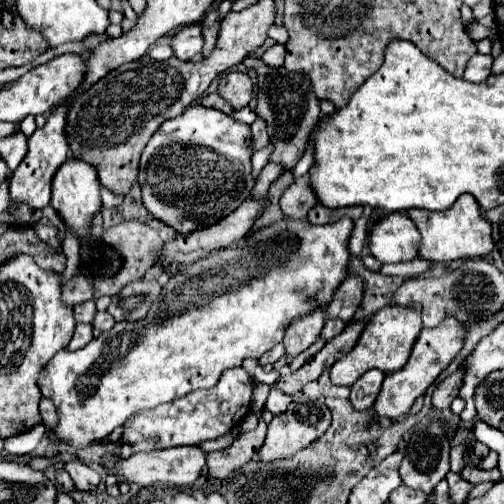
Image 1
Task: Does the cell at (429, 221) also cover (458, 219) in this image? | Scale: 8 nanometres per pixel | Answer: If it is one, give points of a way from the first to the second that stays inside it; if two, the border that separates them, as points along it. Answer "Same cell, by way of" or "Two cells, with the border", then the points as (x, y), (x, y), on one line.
Same cell, by way of (443, 227)

